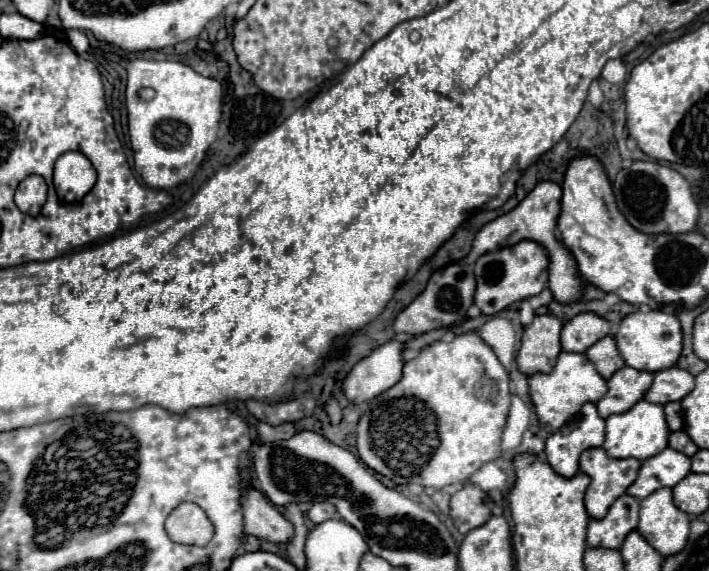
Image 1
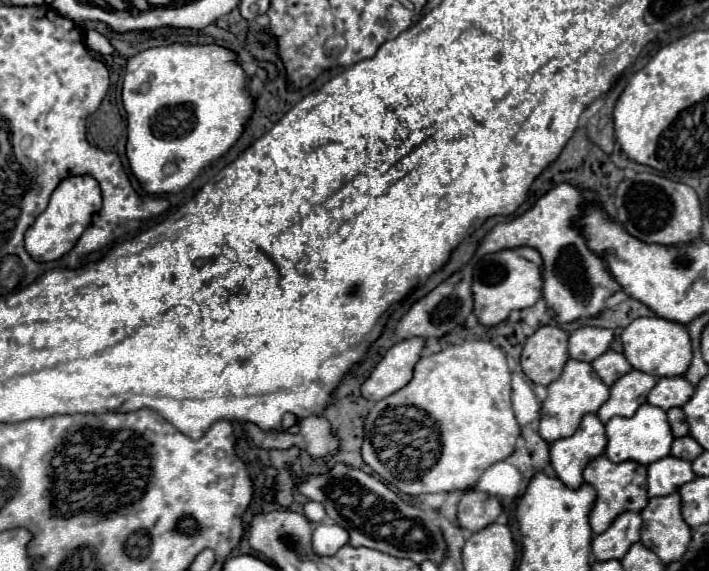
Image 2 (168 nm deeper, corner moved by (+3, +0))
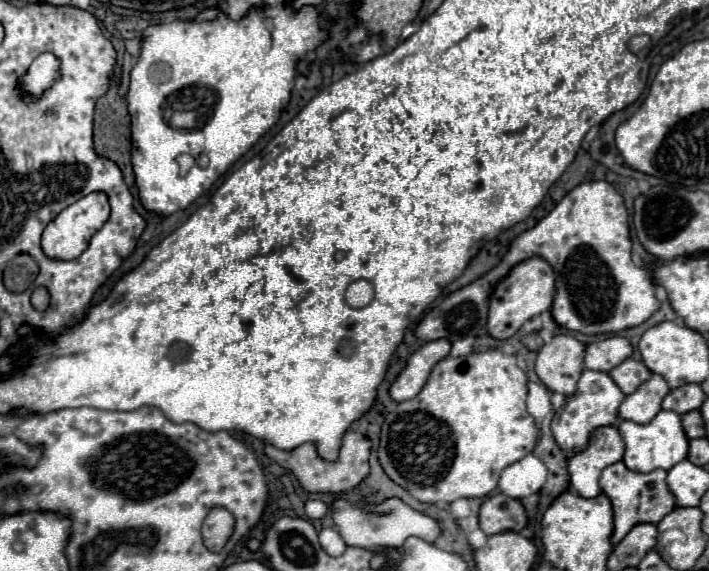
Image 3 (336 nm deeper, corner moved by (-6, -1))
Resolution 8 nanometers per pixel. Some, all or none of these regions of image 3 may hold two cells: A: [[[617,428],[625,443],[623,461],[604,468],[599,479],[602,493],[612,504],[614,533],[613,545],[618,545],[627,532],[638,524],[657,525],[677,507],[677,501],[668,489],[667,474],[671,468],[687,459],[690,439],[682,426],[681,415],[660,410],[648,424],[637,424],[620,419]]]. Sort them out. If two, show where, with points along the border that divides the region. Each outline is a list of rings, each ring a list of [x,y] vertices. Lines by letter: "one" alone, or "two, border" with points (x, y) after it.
A: two, border (623, 460), (630, 469), (636, 471), (647, 472), (656, 468), (667, 471)

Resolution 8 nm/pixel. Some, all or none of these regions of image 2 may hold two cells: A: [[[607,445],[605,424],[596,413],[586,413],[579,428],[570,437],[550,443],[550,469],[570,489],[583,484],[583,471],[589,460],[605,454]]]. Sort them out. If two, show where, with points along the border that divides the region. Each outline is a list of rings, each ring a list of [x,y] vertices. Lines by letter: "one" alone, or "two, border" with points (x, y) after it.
A: one

